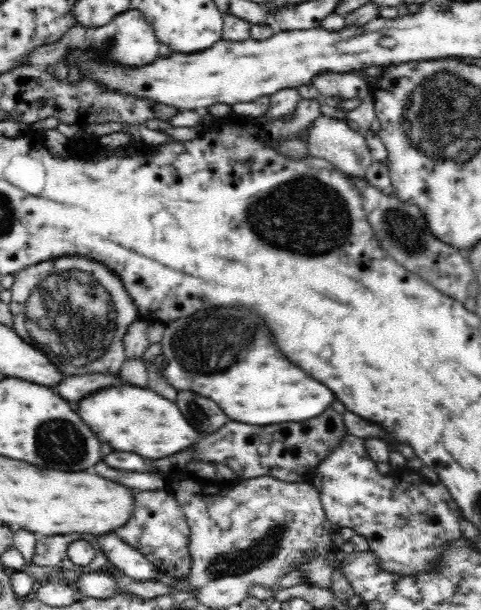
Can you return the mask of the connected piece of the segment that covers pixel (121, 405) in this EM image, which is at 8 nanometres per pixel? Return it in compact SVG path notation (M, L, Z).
M113 385L87 393L77 401L79 419L91 429L101 443L107 443L115 451L129 451L141 457L163 459L197 439L197 431L189 427L185 417L179 413L177 405L159 397L149 389L137 389L133 385Z

